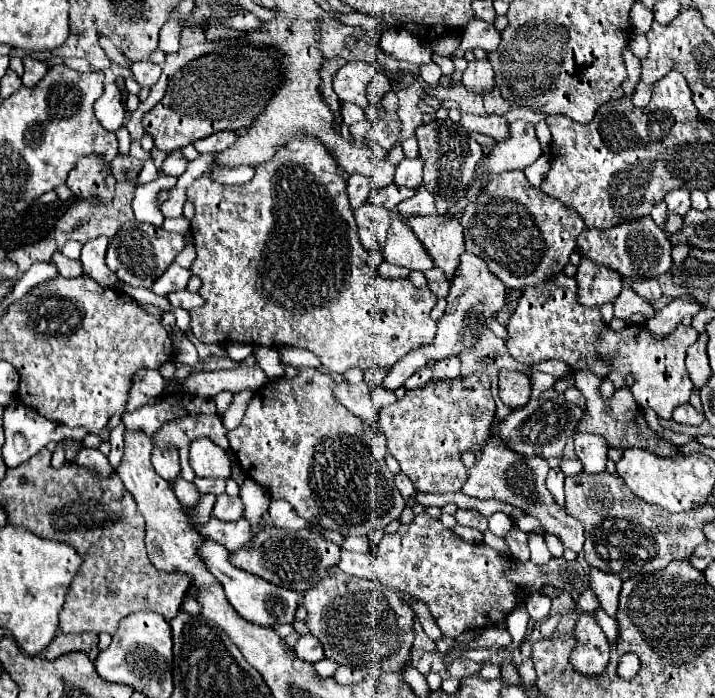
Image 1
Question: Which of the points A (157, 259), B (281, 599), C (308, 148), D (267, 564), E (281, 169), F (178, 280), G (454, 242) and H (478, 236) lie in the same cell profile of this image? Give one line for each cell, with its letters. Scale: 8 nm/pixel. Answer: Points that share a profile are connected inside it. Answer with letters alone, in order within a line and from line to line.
A
B
C E
D
F
G
H

